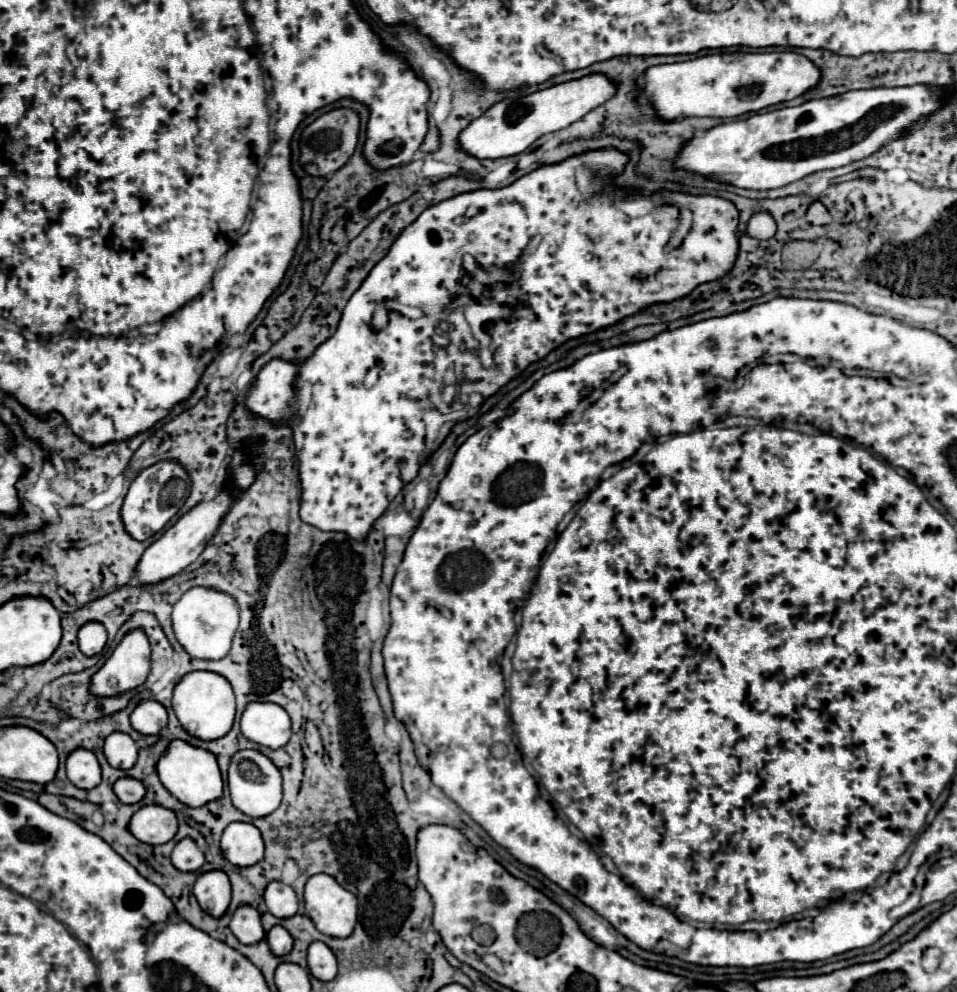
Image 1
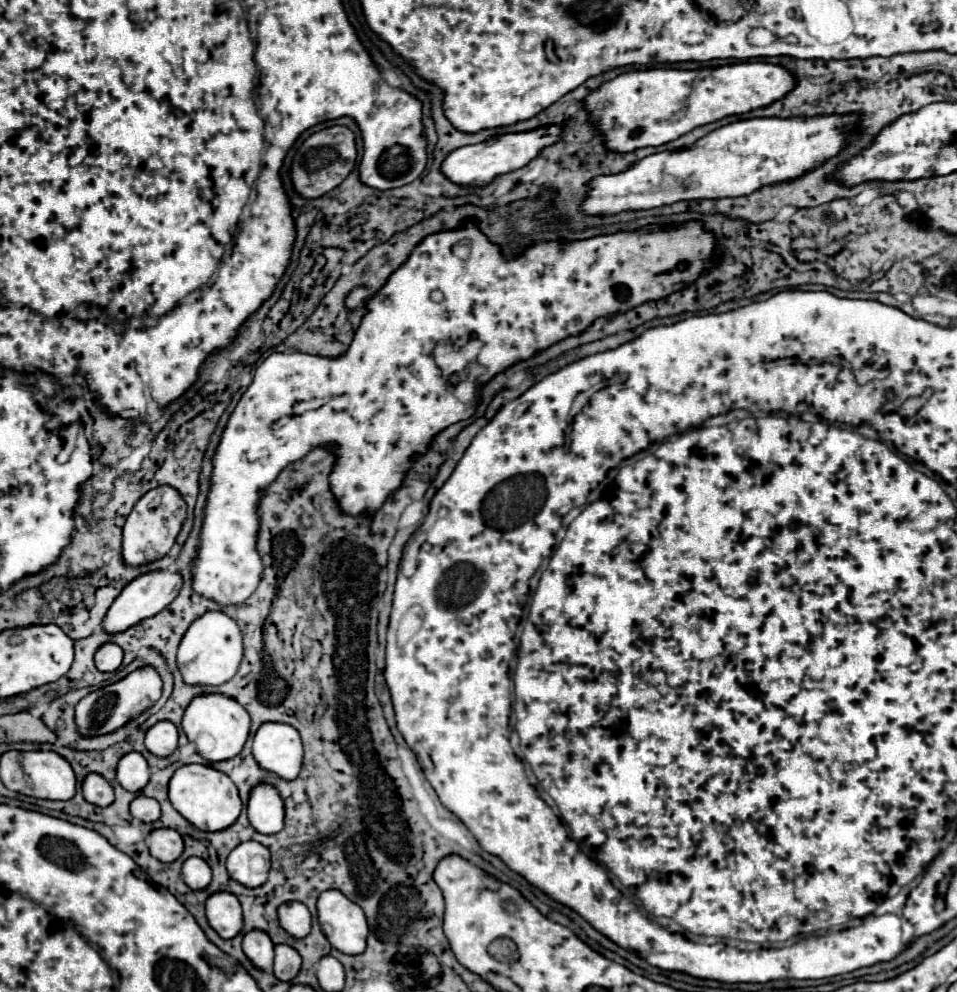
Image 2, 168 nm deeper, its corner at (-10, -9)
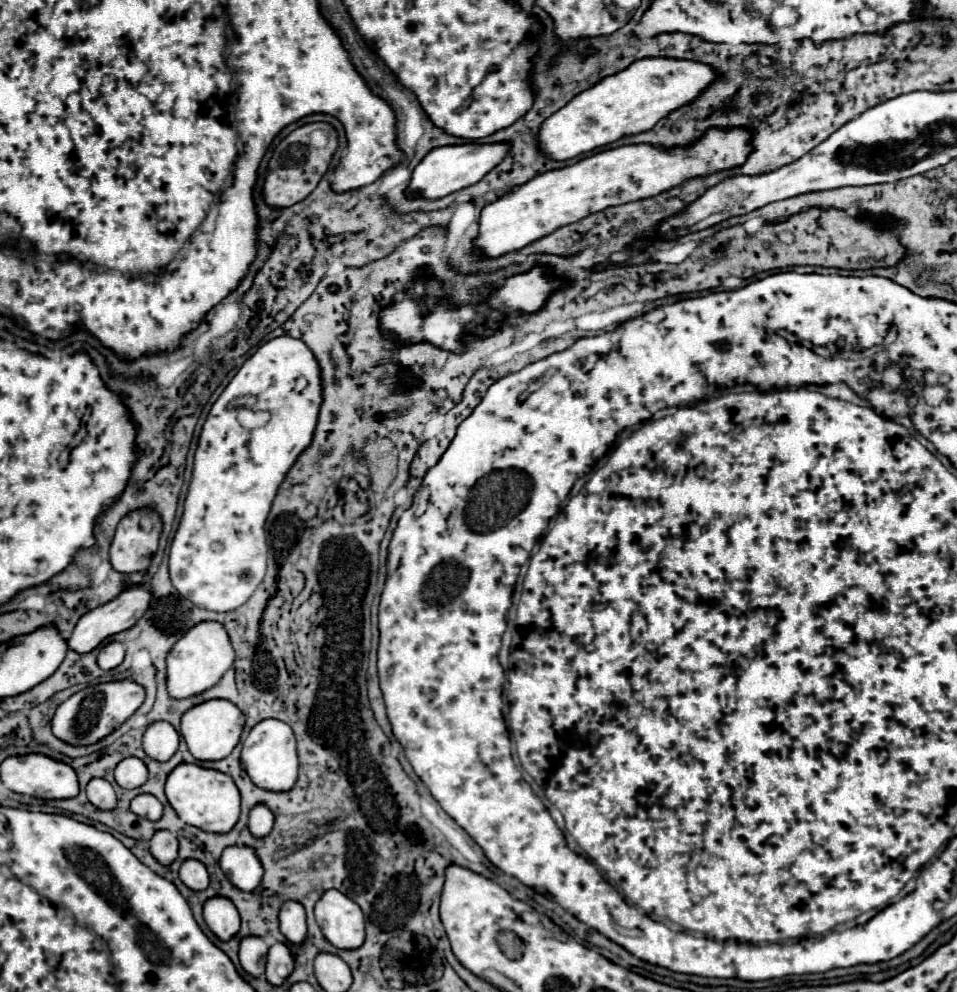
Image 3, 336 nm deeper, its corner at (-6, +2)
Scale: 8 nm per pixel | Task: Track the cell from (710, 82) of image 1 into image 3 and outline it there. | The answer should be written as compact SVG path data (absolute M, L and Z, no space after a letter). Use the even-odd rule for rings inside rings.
M645 58L635 60L625 72L605 76L593 88L577 94L569 104L557 110L541 124L539 142L545 156L553 160L569 160L595 148L617 142L623 136L647 132L657 120L669 116L685 104L693 104L709 84L713 84L713 68L709 64L697 64L695 60L669 60L669 58Z

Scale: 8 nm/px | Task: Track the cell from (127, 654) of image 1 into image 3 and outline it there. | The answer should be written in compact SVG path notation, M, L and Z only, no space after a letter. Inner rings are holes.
M113 680L87 686L65 700L53 716L53 734L69 744L93 744L119 728L145 700L145 688L133 680Z

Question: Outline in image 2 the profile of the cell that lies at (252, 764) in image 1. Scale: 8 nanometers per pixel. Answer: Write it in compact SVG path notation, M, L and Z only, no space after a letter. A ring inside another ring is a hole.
M265 783L253 787L251 799L247 805L247 815L249 815L251 825L259 833L263 835L279 833L283 829L285 807L281 803L281 797L277 795L277 789Z

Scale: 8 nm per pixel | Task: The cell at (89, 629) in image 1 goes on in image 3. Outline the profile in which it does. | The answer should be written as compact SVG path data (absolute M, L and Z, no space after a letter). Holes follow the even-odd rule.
M109 642L105 644L101 650L99 650L99 656L97 656L97 664L103 668L103 670L111 670L115 666L119 666L123 662L123 656L125 656L125 648L121 642Z

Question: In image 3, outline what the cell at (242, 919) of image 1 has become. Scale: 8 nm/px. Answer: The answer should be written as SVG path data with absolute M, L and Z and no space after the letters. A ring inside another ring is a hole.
M245 936L239 946L239 960L245 972L251 976L263 976L265 974L265 956L269 952L269 946L261 936Z

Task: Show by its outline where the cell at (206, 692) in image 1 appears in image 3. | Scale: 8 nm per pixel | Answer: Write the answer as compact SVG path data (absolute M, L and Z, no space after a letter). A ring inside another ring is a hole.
M207 700L189 708L181 718L181 734L189 746L189 752L197 760L221 760L231 754L239 744L245 726L245 714L229 700Z

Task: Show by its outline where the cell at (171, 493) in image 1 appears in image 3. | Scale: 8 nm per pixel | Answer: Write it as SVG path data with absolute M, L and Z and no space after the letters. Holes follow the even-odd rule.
M151 508L121 518L111 542L111 566L117 572L147 570L161 536L161 516Z

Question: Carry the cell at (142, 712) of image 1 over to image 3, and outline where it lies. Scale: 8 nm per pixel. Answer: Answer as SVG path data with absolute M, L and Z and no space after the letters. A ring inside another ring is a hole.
M153 722L143 734L143 748L149 758L165 762L179 746L179 734L169 722Z

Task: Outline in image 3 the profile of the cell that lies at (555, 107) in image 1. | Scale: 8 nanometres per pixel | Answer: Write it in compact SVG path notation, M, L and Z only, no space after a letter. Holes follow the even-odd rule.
M467 142L467 144L433 148L421 160L421 164L413 170L413 178L411 178L411 184L409 184L409 194L411 196L419 194L423 198L441 198L441 196L447 196L451 192L473 186L487 172L491 172L495 166L499 166L507 154L509 154L509 144L505 144L505 142L497 142L497 144Z

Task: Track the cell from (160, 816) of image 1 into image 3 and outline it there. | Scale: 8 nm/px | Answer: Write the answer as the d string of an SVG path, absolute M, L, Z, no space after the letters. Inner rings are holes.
M155 832L153 838L149 840L149 852L161 862L161 864L171 864L177 858L177 838L171 832Z

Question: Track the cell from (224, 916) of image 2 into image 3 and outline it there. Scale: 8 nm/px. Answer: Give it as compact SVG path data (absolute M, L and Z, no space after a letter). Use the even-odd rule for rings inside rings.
M213 896L213 900L207 900L203 904L203 916L209 930L221 940L229 940L239 932L237 908L233 908L233 902L225 900L225 896Z

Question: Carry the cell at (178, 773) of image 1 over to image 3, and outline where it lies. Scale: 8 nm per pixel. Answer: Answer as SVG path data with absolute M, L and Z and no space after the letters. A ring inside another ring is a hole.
M179 764L167 776L165 796L183 822L205 832L229 832L239 820L239 792L233 778L199 764Z

